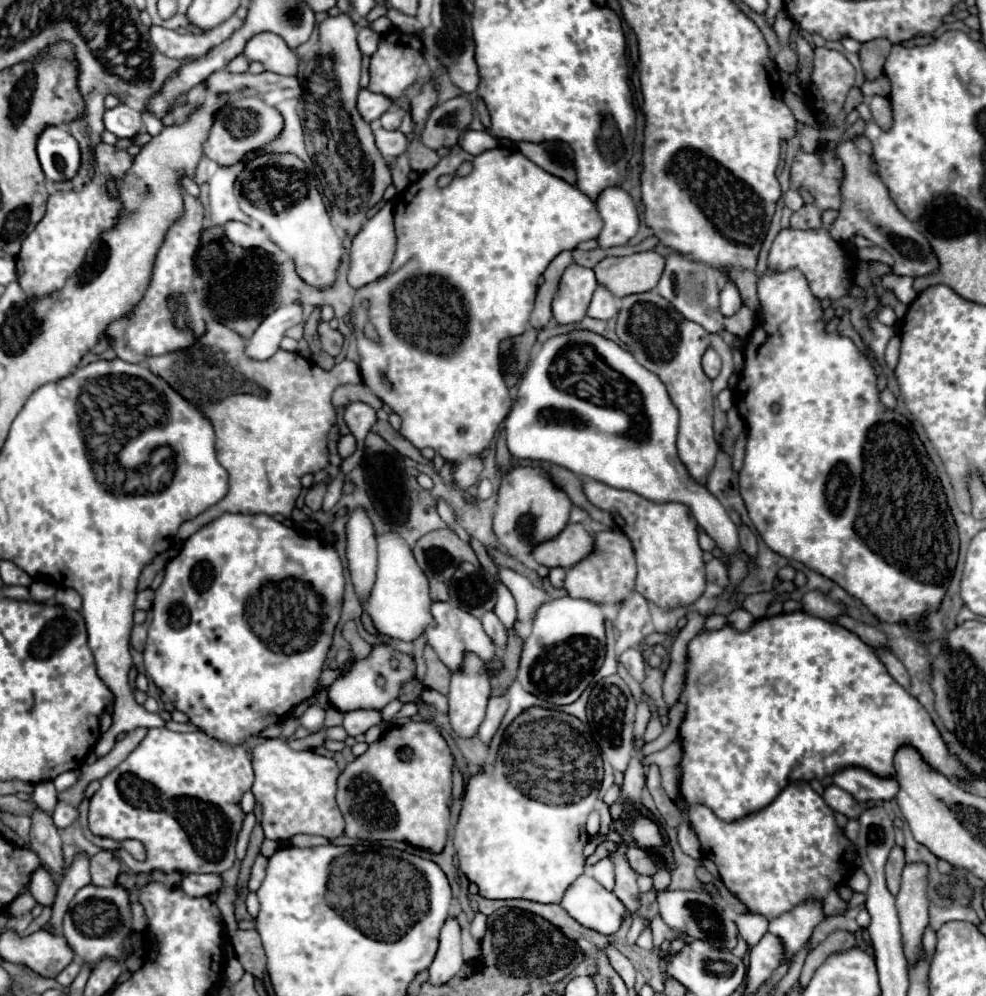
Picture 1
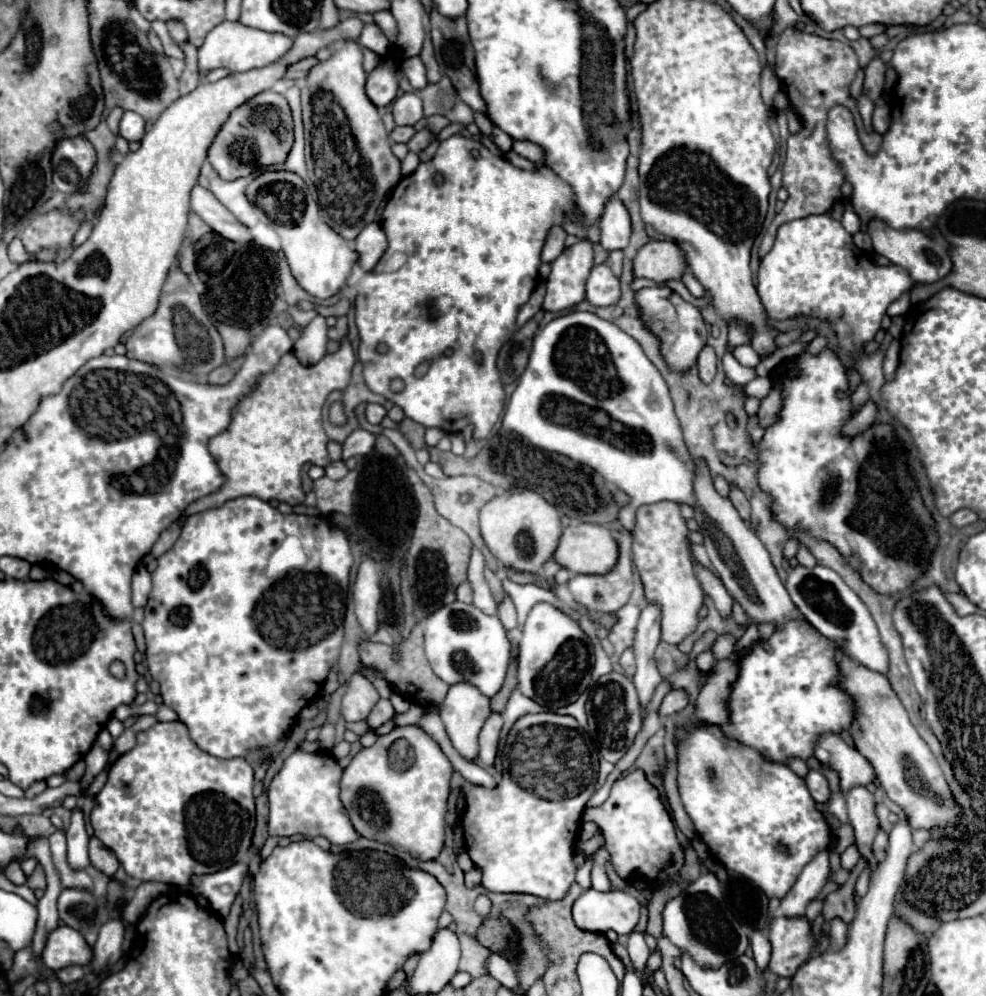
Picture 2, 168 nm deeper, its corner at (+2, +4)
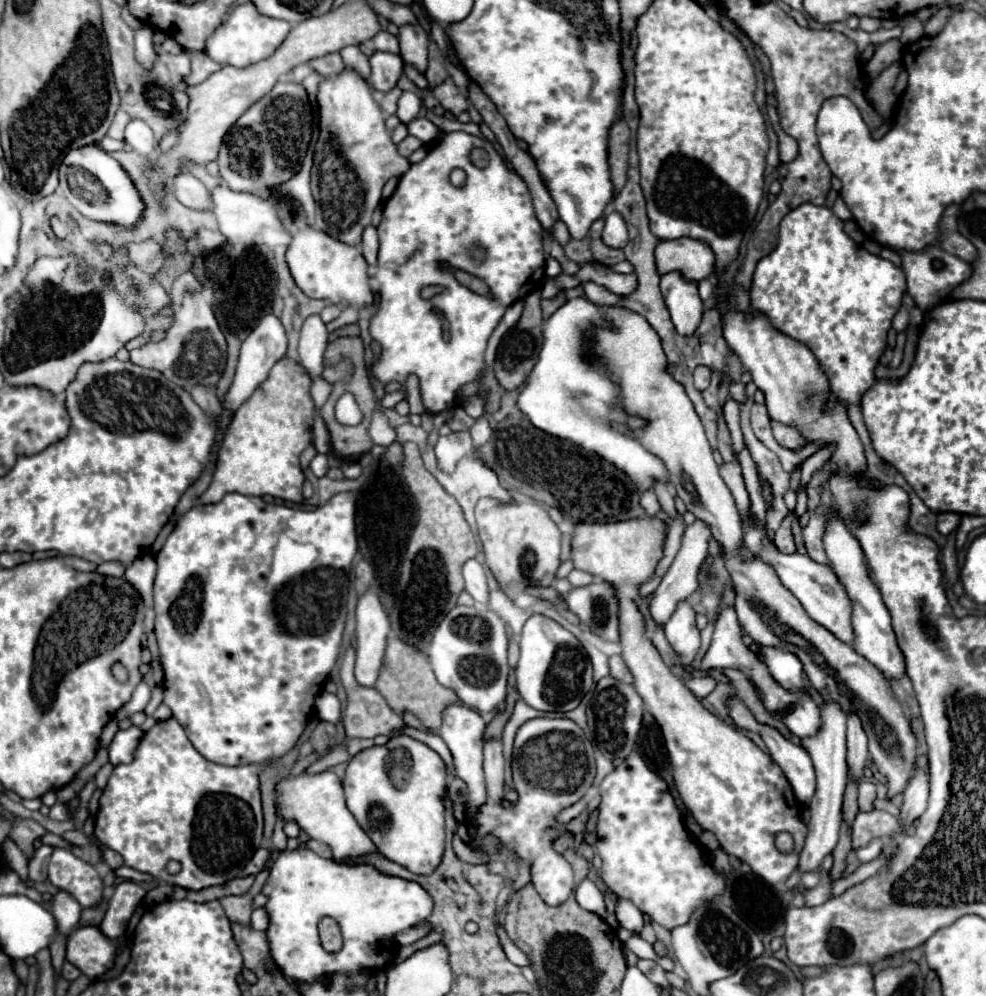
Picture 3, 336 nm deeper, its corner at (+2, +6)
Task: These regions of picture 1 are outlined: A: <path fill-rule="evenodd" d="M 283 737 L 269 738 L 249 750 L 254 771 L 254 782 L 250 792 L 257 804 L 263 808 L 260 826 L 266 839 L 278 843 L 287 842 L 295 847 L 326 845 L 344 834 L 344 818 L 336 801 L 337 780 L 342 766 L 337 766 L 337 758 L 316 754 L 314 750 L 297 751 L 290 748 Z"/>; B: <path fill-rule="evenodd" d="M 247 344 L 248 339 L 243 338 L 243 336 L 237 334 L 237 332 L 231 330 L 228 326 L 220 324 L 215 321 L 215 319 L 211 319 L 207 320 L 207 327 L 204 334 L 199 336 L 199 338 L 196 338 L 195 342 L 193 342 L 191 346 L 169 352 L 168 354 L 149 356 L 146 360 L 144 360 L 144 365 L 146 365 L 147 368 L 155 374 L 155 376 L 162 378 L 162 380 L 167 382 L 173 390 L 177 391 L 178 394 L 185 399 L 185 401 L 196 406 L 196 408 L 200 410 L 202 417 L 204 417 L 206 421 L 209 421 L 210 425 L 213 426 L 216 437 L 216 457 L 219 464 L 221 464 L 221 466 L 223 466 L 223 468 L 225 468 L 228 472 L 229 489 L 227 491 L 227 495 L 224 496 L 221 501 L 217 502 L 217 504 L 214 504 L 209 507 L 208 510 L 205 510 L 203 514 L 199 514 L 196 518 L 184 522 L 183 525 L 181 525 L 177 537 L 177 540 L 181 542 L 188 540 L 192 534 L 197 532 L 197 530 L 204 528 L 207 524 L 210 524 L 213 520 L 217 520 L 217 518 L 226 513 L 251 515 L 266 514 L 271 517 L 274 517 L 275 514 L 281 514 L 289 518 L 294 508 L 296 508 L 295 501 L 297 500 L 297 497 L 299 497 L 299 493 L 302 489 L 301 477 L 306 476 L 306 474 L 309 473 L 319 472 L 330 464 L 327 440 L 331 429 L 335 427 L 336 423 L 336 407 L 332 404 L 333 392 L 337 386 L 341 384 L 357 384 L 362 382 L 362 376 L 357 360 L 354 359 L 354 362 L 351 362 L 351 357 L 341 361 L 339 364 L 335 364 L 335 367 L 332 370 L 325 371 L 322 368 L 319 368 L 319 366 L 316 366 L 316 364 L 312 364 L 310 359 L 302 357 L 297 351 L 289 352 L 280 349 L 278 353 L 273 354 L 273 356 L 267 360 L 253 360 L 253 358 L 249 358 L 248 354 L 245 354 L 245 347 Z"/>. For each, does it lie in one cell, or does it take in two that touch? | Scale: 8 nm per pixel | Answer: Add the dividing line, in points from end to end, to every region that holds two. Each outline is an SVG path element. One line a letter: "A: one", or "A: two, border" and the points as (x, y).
A: two, border (289, 839), (297, 833), (307, 833), (326, 837), (330, 841)
B: one

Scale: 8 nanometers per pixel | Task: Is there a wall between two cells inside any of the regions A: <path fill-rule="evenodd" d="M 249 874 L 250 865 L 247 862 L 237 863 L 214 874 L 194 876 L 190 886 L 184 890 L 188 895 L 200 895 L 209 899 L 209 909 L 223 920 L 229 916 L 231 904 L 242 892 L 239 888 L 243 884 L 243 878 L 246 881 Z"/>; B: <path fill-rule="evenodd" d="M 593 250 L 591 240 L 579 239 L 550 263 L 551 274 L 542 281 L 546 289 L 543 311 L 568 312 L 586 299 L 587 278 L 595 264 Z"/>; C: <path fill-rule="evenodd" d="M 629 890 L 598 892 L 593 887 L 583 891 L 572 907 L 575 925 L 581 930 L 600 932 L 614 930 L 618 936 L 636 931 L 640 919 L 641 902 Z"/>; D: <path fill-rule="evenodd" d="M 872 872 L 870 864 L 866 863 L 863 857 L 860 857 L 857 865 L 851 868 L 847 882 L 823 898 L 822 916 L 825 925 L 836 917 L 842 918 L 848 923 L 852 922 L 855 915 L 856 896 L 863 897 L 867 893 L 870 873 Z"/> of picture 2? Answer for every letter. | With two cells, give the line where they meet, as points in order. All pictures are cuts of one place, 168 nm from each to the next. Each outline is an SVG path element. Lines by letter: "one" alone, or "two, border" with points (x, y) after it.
A: one
B: one
C: one
D: two, border (865, 862), (855, 880), (856, 895)

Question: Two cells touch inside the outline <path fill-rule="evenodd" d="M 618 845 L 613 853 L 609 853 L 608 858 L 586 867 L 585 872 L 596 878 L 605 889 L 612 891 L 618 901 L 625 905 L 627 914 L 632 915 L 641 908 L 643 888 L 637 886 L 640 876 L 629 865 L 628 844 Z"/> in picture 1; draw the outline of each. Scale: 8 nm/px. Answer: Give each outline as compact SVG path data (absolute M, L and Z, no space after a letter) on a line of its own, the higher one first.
M618 844L613 853L609 853L609 861L614 866L614 887L612 892L617 896L618 901L625 905L627 914L635 914L641 908L641 895L643 888L639 889L637 880L640 876L629 865L628 844Z
M603 858L593 866L586 867L586 873L597 879L605 889L612 891L614 887L614 866L609 858Z

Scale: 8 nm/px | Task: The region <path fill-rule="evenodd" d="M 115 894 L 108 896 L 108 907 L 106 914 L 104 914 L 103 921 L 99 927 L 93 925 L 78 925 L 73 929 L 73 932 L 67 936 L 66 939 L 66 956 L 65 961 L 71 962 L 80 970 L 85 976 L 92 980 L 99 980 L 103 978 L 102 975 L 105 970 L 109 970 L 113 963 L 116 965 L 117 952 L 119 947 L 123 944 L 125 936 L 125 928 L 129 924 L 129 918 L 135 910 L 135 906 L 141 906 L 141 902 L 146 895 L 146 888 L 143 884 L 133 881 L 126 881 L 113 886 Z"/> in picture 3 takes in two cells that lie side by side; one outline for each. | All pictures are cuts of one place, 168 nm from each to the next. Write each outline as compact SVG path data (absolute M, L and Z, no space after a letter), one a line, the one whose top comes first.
M126 880L112 889L115 889L115 894L108 896L108 907L99 930L106 938L116 941L125 938L123 934L129 924L129 918L135 906L141 906L147 890L143 884Z
M78 925L66 939L65 961L71 962L85 976L92 980L103 978L105 970L116 965L117 952L123 939L106 938L93 925Z

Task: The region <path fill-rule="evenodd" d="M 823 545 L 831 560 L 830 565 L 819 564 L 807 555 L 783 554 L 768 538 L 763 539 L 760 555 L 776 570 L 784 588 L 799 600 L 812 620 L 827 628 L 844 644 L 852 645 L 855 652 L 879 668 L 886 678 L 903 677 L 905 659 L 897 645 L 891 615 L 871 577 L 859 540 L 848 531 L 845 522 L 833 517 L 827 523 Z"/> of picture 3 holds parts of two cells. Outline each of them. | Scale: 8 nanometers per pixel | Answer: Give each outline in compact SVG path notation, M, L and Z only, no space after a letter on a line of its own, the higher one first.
M833 517L827 523L823 545L829 560L831 560L831 568L851 598L852 623L855 631L855 642L852 646L855 652L879 668L886 678L892 680L903 677L906 673L905 659L899 645L897 645L891 615L889 615L881 593L871 577L859 540L848 531L845 522Z
M768 538L763 539L763 548L760 550L760 555L776 570L776 575L779 575L779 580L783 583L784 588L788 588L795 599L799 600L812 620L827 628L844 644L853 645L855 631L852 623L851 598L847 595L845 586L835 575L831 565L819 564L807 555L783 554L775 547L773 542L768 541Z

